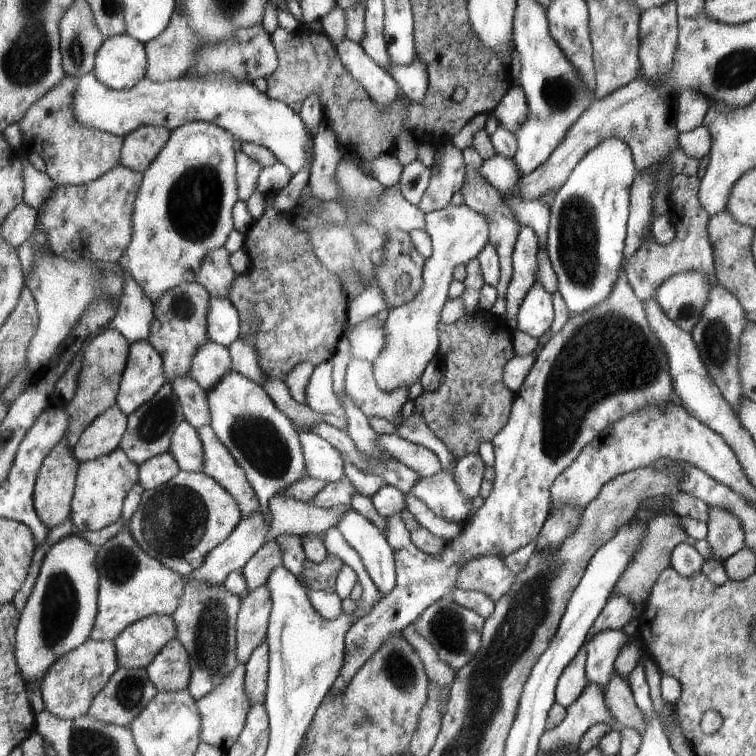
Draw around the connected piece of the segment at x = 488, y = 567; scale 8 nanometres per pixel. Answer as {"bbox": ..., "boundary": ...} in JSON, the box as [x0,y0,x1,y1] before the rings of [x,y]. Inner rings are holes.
{"bbox":[456,556,516,604],"boundary":[[[480,556],[462,564],[456,576],[456,589],[484,592],[494,600],[494,604],[498,604],[498,600],[512,590],[510,586],[514,584],[516,575],[503,559]]]}

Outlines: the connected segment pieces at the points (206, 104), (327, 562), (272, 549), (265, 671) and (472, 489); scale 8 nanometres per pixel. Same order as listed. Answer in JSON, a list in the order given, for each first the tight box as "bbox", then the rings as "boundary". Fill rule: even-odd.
[{"bbox":[72,72,314,175],"boundary":[[[93,72],[79,76],[76,92],[72,94],[72,110],[74,118],[84,124],[86,128],[96,128],[102,132],[110,132],[116,136],[126,136],[136,130],[138,126],[152,125],[166,127],[173,131],[175,128],[192,121],[208,121],[216,126],[225,129],[233,140],[244,143],[254,143],[264,146],[270,150],[274,156],[285,164],[294,175],[304,168],[311,168],[314,162],[314,134],[310,136],[310,130],[304,130],[304,122],[300,120],[297,112],[290,110],[286,104],[270,98],[266,93],[256,89],[250,82],[238,82],[232,76],[226,74],[206,74],[200,78],[190,78],[185,76],[179,79],[156,83],[147,77],[130,89],[116,90],[104,86],[100,80],[96,80]]]},{"bbox":[302,553,344,594],"boundary":[[[331,553],[324,558],[324,562],[314,564],[312,560],[304,558],[304,572],[302,572],[302,582],[306,588],[316,592],[326,592],[326,594],[336,593],[336,579],[338,572],[344,562]]]},{"bbox":[241,539,283,596],"boundary":[[[272,539],[270,542],[262,545],[258,552],[251,556],[250,560],[241,568],[242,576],[246,580],[246,596],[256,588],[260,588],[268,576],[272,574],[272,570],[276,566],[283,566],[282,564],[282,550],[278,546],[278,542]]]},{"bbox":[244,639,269,706],"boundary":[[[266,639],[254,650],[248,664],[246,664],[246,676],[244,676],[244,688],[250,700],[250,706],[264,704],[267,691],[267,678],[269,675],[269,654]]]},{"bbox":[452,454,485,500],"boundary":[[[468,454],[457,459],[456,468],[454,468],[452,475],[464,498],[472,500],[480,494],[484,469],[485,464],[479,454]]]}]

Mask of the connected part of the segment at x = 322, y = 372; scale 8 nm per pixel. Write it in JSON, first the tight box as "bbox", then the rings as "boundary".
{"bbox":[306,361,340,416],"boundary":[[[331,361],[323,362],[314,367],[307,386],[306,406],[310,406],[314,412],[335,416],[340,408],[340,400],[336,400],[336,394],[332,390],[332,372],[334,368]]]}

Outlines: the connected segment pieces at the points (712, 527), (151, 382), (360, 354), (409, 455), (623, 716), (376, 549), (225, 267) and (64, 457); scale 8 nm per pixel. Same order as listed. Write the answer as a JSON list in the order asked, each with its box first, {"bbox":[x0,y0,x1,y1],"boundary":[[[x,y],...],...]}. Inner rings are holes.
[{"bbox":[706,506,744,564],"boundary":[[[709,506],[710,520],[708,520],[708,532],[706,540],[712,550],[712,559],[721,564],[730,556],[734,556],[738,550],[744,548],[744,530],[740,520],[730,514],[728,510]]]},{"bbox":[116,340,166,415],"boundary":[[[148,340],[129,344],[116,402],[126,415],[150,402],[166,381],[160,355]]]},{"bbox":[343,315,386,361],"boundary":[[[374,315],[365,318],[357,325],[346,325],[343,333],[347,335],[350,343],[352,358],[372,361],[382,354],[386,346],[384,327],[378,324],[378,318]]]},{"bbox":[376,434,444,477],"boundary":[[[394,434],[377,435],[376,444],[382,452],[388,452],[394,460],[405,464],[420,477],[436,476],[444,468],[444,464],[440,462],[432,450],[406,442]]]},{"bbox":[603,672,646,736],"boundary":[[[612,672],[608,688],[603,690],[603,700],[612,718],[616,718],[626,728],[638,730],[640,736],[644,736],[646,732],[644,714],[634,700],[630,685],[626,684],[626,680],[620,678],[616,672]]]},{"bbox":[336,509,396,597],"boundary":[[[354,509],[340,516],[336,528],[344,536],[344,540],[356,550],[376,588],[384,597],[390,596],[396,584],[396,567],[394,552],[388,546],[383,532]]]},{"bbox":[195,247,237,298],"boundary":[[[225,247],[208,252],[202,269],[196,272],[195,281],[208,291],[209,296],[228,298],[230,286],[237,276],[230,266],[230,253]]]},{"bbox":[33,442,79,530],"boundary":[[[59,442],[48,453],[42,463],[38,478],[33,488],[33,505],[38,518],[42,524],[46,524],[48,530],[58,528],[70,518],[71,502],[74,496],[74,484],[76,484],[76,470],[78,470],[79,460],[72,456],[68,442]]]}]

